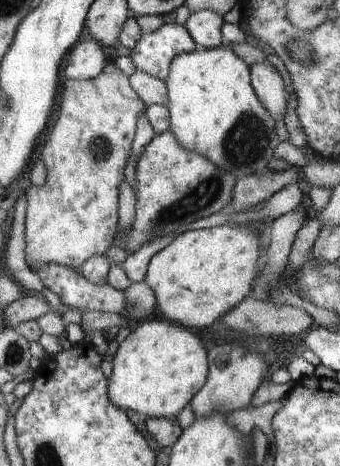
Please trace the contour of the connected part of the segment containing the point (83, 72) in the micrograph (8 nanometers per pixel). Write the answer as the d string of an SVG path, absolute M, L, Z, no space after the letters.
M84 37L69 50L65 75L70 80L90 80L103 71L106 63L102 46L93 38Z

